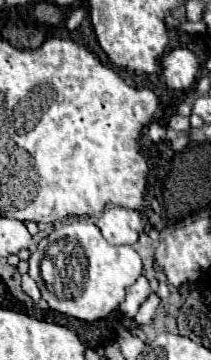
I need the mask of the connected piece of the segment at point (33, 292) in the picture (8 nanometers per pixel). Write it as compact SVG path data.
M22 275L22 290L26 295L29 295L34 302L41 299L40 289L38 289L36 281L32 281L30 275Z

